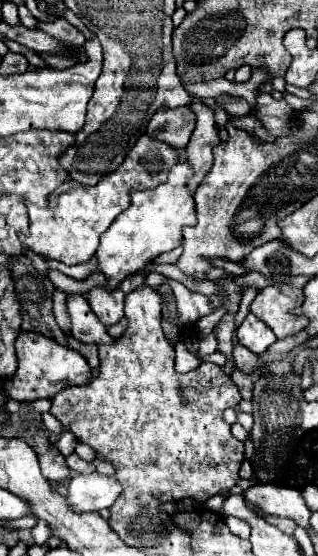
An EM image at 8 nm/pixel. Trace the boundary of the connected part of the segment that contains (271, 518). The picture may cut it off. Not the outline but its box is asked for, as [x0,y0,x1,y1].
[264,515,296,535]

